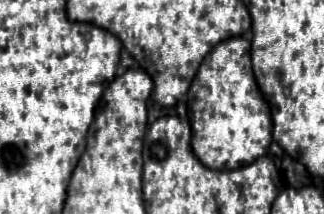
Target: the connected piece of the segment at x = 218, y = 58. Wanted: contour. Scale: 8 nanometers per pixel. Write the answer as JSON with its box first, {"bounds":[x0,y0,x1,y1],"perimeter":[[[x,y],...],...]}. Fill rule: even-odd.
{"bounds":[188,37,272,169],"perimeter":[[[232,37],[218,43],[200,65],[196,79],[188,91],[188,107],[190,107],[190,125],[192,125],[192,151],[194,155],[210,169],[236,169],[248,163],[254,163],[268,151],[272,143],[272,115],[270,105],[264,99],[250,61],[250,41],[244,37]]]}

